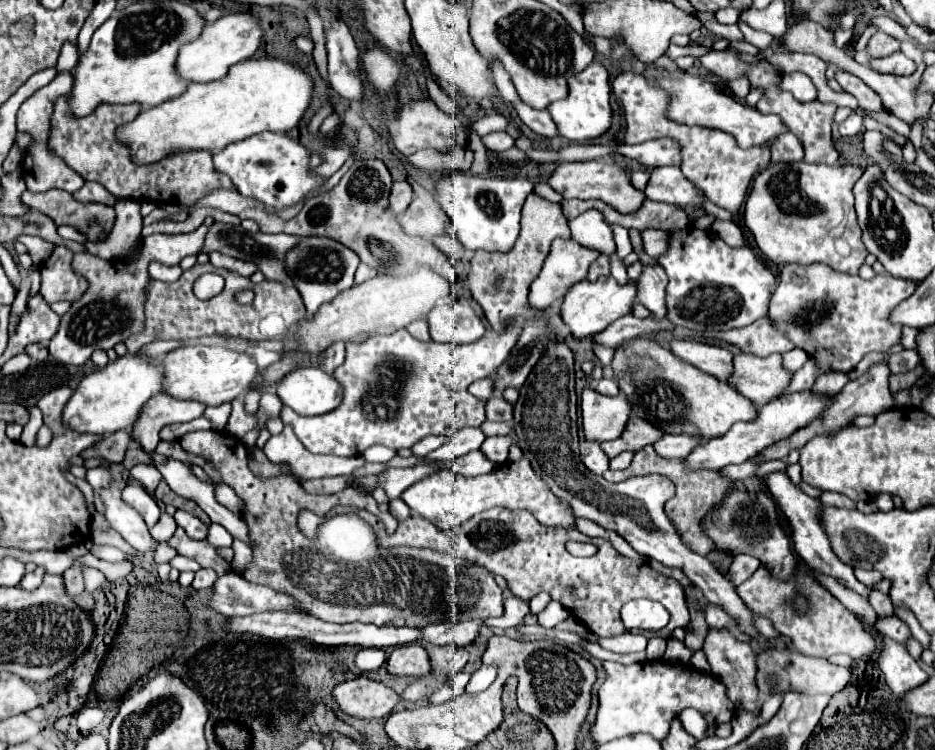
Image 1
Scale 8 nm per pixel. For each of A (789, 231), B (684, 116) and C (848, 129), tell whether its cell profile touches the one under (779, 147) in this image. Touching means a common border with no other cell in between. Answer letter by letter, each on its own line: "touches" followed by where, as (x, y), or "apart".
A: touches (786, 162)
B: touches (778, 136)
C: apart

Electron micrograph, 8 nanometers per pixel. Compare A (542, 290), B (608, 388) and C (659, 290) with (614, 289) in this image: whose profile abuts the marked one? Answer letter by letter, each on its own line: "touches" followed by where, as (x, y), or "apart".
A: touches (571, 286)
B: apart
C: touches (636, 291)

